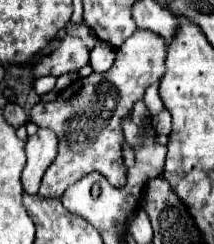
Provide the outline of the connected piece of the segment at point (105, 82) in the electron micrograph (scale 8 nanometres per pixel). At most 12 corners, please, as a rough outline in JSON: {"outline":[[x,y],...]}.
{"outline":[[136,29],[106,73],[30,121],[58,135],[38,195],[98,171],[126,183],[122,117],[164,75],[166,41]]}

